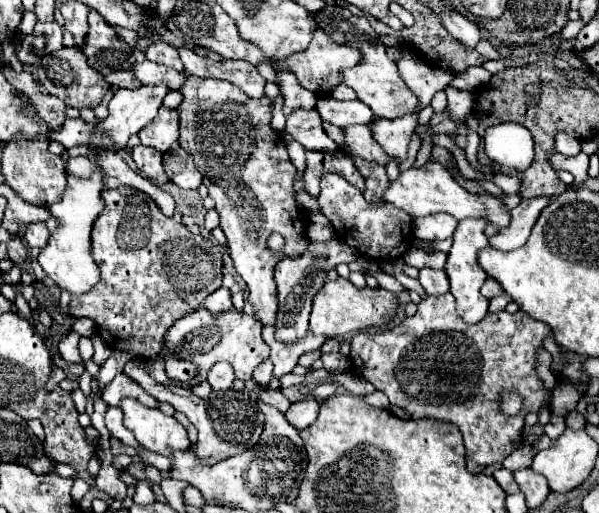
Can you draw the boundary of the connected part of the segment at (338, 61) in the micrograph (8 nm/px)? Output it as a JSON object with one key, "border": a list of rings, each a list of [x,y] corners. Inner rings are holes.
{"border":[[[317,29],[313,33],[313,41],[311,41],[309,49],[303,51],[303,53],[293,53],[291,57],[287,57],[283,67],[287,71],[295,73],[299,83],[305,85],[305,89],[309,89],[309,91],[313,91],[317,95],[331,95],[331,91],[341,83],[341,71],[345,67],[357,65],[359,61],[361,61],[361,53],[355,47],[333,43],[333,39],[323,29]]]}

